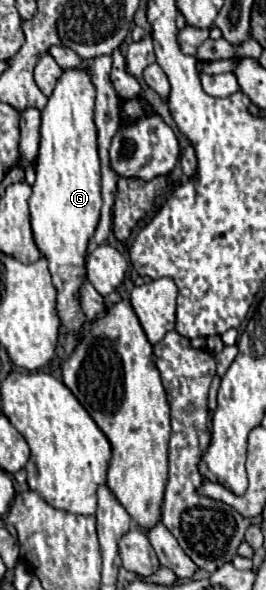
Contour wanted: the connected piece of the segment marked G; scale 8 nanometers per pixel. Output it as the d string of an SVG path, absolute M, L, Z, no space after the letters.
M66 69L48 105L42 109L40 151L36 163L36 181L30 197L30 221L34 241L48 259L52 281L58 289L58 315L64 331L80 331L86 321L76 291L86 279L84 253L100 217L100 157L98 131L94 125L96 87L88 69Z

